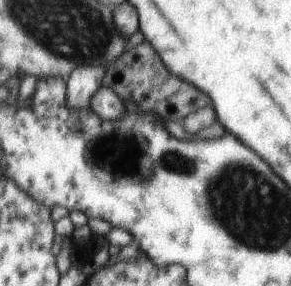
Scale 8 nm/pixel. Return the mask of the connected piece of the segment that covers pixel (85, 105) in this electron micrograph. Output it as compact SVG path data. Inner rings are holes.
M90 64L77 69L68 80L69 107L73 111L85 111L92 107L93 97L104 86L109 66Z

